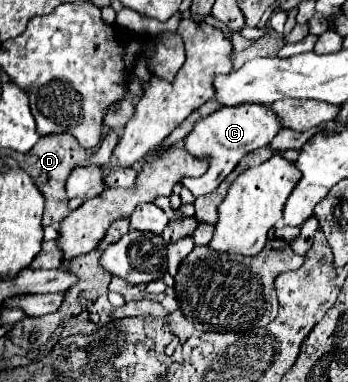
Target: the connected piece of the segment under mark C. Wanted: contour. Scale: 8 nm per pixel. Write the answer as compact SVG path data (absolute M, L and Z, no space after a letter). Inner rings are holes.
M239 104L233 108L219 108L211 116L199 120L193 132L185 138L183 146L191 154L205 154L211 160L211 164L209 164L209 170L201 178L185 178L183 186L189 188L193 196L211 194L245 154L267 146L277 136L277 132L281 130L281 120L273 118L271 114L273 112L269 112L269 106Z

